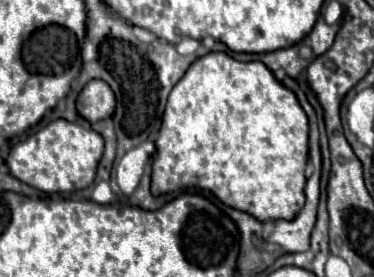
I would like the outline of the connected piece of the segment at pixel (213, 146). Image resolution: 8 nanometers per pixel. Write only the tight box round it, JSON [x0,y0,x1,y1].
[151,52,309,222]

